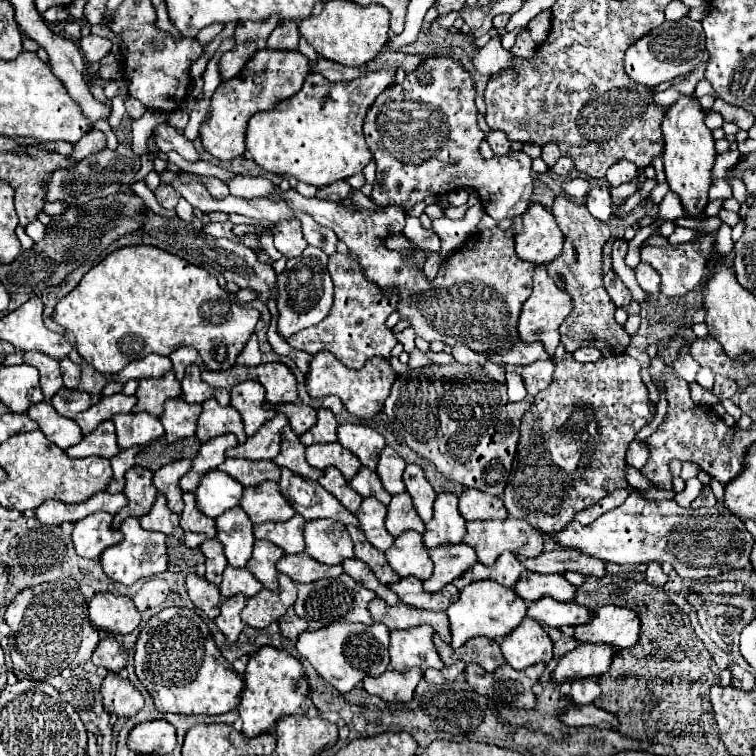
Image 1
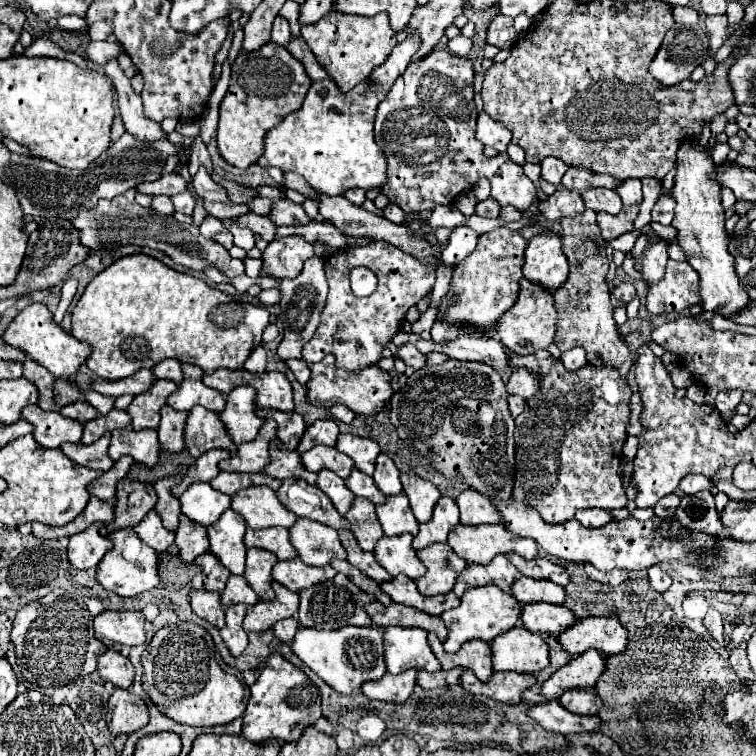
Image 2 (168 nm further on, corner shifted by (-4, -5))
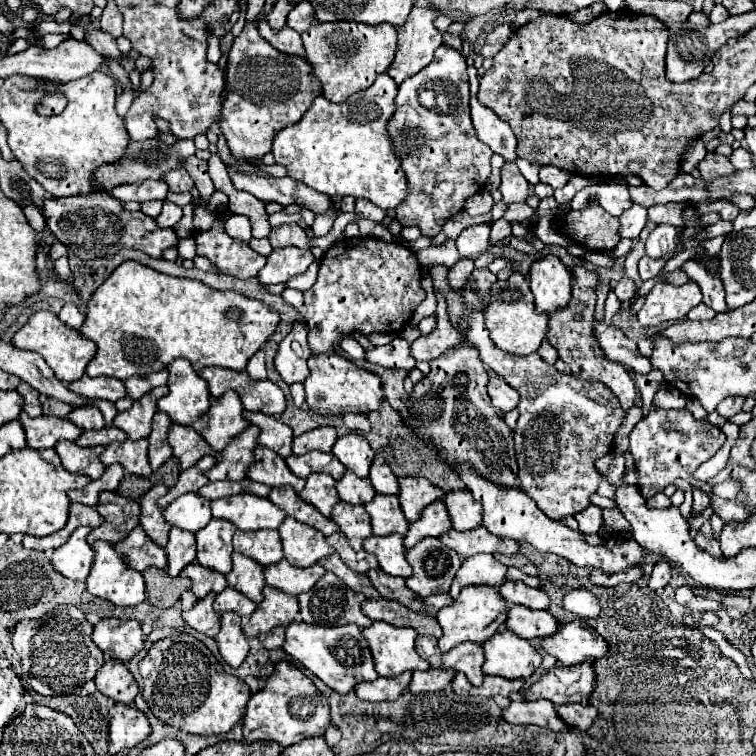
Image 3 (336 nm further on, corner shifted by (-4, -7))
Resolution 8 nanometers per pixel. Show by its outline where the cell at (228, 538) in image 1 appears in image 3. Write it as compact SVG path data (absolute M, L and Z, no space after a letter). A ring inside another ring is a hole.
M212 518L212 522L196 532L198 562L216 572L228 574L232 570L232 536L236 526L232 522Z

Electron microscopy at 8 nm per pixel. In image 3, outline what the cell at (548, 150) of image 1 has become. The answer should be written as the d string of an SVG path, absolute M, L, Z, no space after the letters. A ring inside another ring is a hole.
M542 166L540 168L540 182L550 184L552 188L562 188L568 182L570 174L566 170L554 168L554 166Z

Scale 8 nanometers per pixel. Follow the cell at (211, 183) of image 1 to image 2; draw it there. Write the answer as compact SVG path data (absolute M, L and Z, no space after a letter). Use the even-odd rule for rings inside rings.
M204 166L198 168L196 176L192 176L192 186L196 190L196 194L204 200L212 200L212 202L230 202L226 196L226 190L212 180L212 176L206 172Z

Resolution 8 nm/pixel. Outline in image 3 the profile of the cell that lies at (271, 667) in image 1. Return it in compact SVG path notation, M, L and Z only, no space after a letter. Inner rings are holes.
M278 662L272 676L266 680L266 686L248 700L242 724L246 742L278 742L286 748L302 742L304 738L322 736L330 724L330 708L306 674L290 662Z

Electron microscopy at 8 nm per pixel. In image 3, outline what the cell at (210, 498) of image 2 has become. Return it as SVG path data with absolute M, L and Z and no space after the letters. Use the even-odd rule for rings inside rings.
M188 492L188 494L176 498L164 510L164 518L166 518L166 522L170 522L176 528L182 528L188 532L198 532L212 520L210 500L196 492Z

